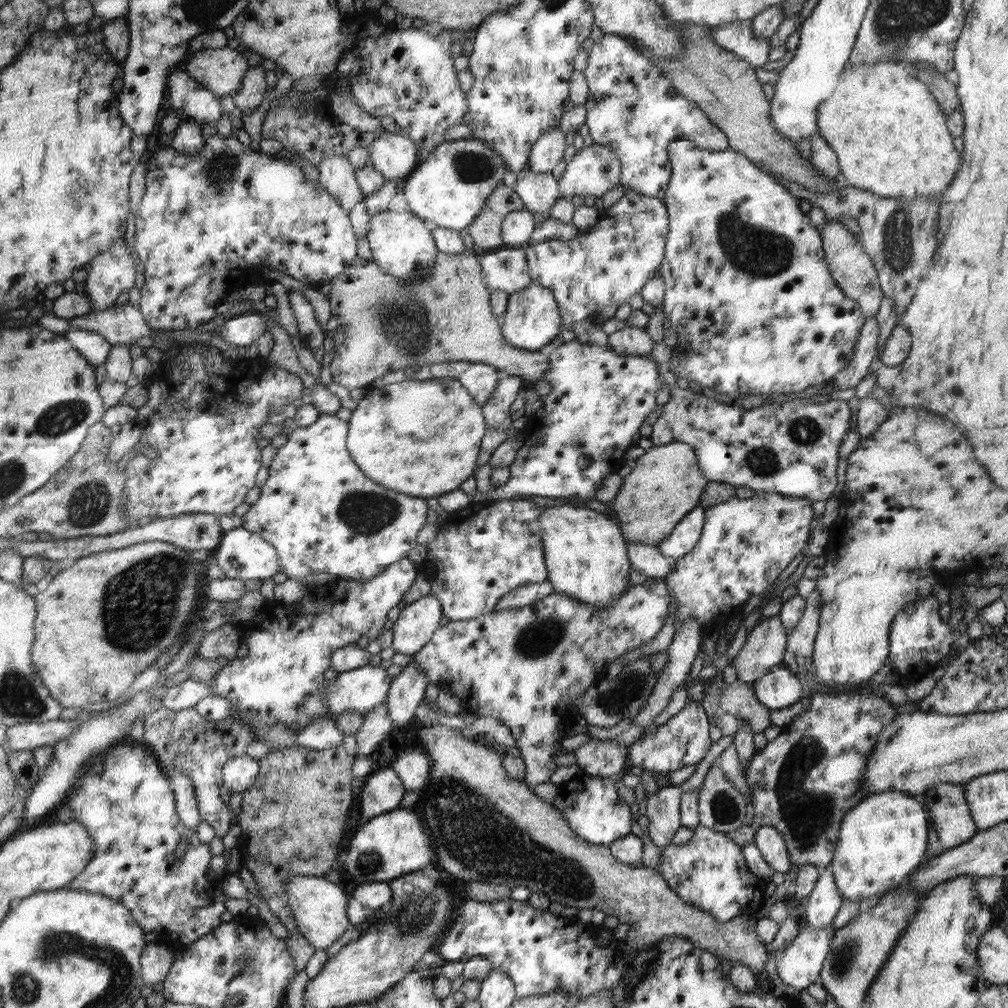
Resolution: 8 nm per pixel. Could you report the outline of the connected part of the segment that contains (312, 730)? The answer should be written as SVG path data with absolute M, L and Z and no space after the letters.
M320 717L302 728L294 746L310 750L325 750L343 745L345 735L338 729L334 719Z

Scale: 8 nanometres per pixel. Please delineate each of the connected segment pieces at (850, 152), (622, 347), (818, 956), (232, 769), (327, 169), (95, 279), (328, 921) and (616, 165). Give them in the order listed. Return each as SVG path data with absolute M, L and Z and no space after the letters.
M882 60L874 64L849 63L849 66L845 67L845 72L842 72L840 79L838 79L838 87L836 87L832 96L828 97L818 107L819 135L826 140L826 143L836 153L844 184L867 190L868 192L872 192L872 194L876 194L876 196L880 196L880 198L914 200L918 196L922 196L922 198L936 198L936 196L941 196L946 188L948 188L948 184L952 182L952 178L956 176L958 166L960 166L960 152L956 152L956 148L952 144L952 133L948 132L948 128L946 128L947 115L941 108L940 102L930 92L929 85L916 76L913 68L914 65L908 62L898 62L896 60Z
M629 325L609 334L608 338L610 347L623 355L650 355L655 343L645 328Z
M805 926L799 930L777 965L778 975L786 985L802 991L819 982L834 931L831 926Z
M248 755L234 757L225 764L222 783L230 793L242 793L255 784L258 772L258 760Z
M324 155L318 165L319 180L328 192L338 197L338 203L346 209L354 209L364 200L365 193L357 181L356 169L347 157Z
M119 240L112 248L108 248L107 252L102 252L86 266L88 277L83 285L79 286L79 290L92 305L91 312L102 312L117 306L117 299L120 294L130 293L136 284L136 268L139 266L136 259L136 253L130 252L126 240Z
M288 875L284 883L284 892L288 896L289 907L293 909L298 930L311 946L327 949L344 934L350 919L349 906L346 906L346 892L338 884L332 884L324 877Z
M594 143L577 150L558 179L558 186L567 199L573 196L594 196L598 201L608 190L621 182L621 160L612 148Z

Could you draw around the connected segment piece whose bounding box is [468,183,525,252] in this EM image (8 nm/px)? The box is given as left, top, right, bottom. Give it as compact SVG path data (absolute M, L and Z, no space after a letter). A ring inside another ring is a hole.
M512 183L498 184L490 198L486 199L481 214L468 227L475 247L482 252L504 247L501 240L502 222L508 213L524 209L524 201L516 194Z

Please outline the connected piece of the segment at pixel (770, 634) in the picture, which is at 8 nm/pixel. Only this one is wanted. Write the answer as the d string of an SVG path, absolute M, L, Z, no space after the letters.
M763 616L734 659L737 680L751 684L766 676L774 667L782 666L788 634L780 616Z

